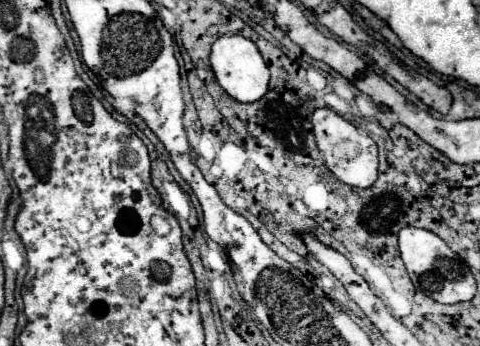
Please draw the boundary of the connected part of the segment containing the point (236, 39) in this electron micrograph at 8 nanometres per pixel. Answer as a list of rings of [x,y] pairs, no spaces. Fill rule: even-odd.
[[[232,35],[232,37],[218,37],[218,41],[214,41],[212,45],[212,53],[210,53],[210,67],[212,73],[216,77],[216,83],[236,101],[240,103],[254,103],[260,97],[264,97],[264,93],[268,91],[268,67],[262,59],[262,55],[258,53],[256,45],[250,39],[244,39],[242,35]]]

